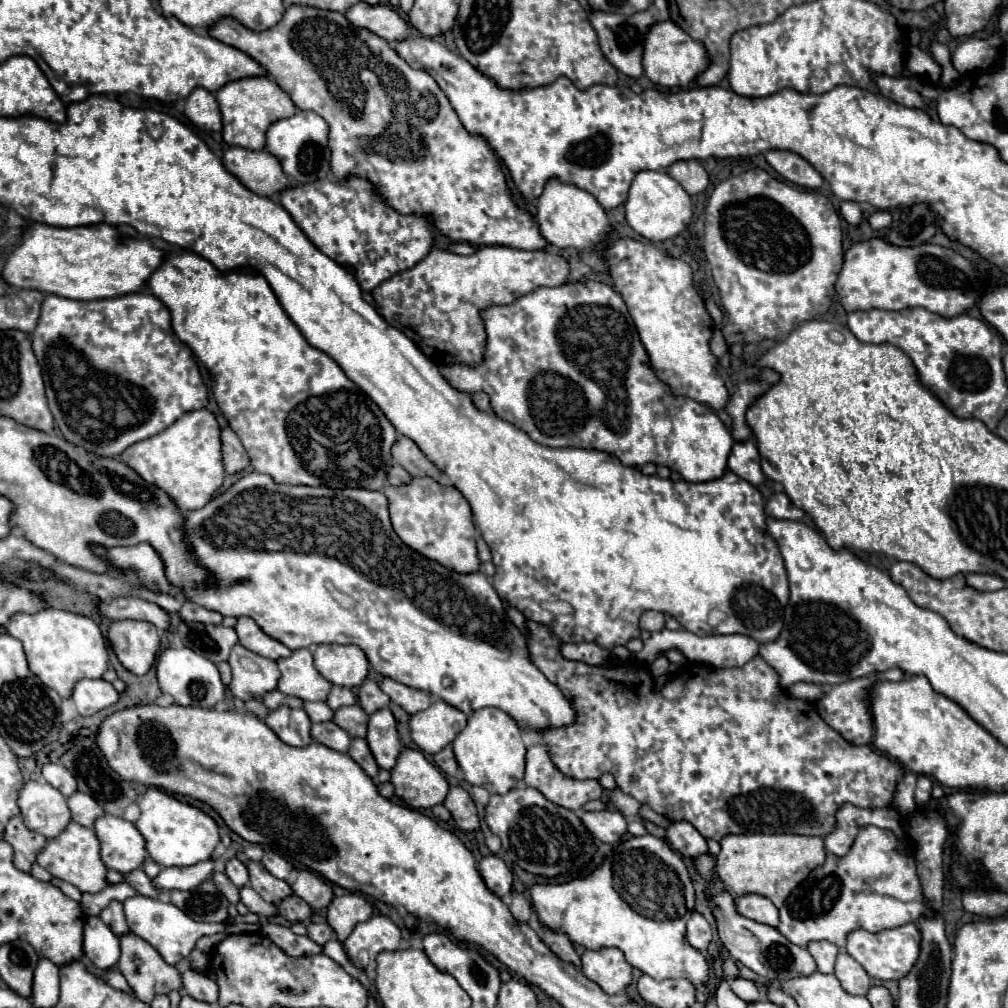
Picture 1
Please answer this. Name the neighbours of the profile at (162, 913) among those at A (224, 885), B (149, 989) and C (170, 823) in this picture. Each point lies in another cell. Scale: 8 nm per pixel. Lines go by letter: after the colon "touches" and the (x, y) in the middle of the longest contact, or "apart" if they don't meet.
A: apart
B: touches (153, 949)
C: apart

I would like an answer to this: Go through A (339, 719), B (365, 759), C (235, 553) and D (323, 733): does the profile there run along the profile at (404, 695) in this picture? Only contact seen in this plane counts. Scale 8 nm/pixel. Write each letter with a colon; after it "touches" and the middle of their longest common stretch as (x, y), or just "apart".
A: apart
B: apart
C: touches (409, 686)
D: apart

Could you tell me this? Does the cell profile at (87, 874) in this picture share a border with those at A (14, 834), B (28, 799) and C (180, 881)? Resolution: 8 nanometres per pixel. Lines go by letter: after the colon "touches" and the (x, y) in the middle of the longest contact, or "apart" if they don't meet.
A: touches (39, 850)
B: touches (60, 831)
C: apart

